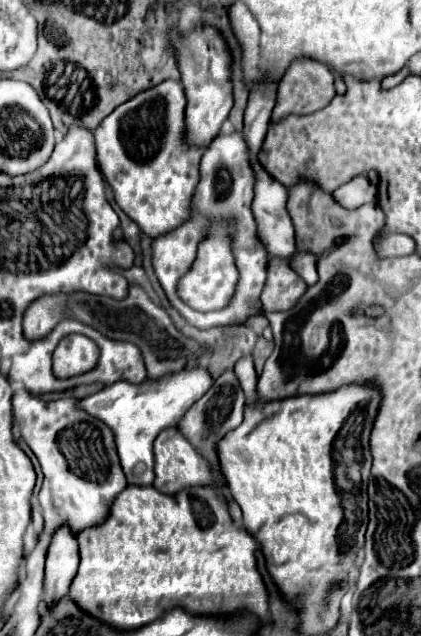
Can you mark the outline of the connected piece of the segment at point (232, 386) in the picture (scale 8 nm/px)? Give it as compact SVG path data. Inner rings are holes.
M230 370L226 374L222 374L218 378L218 384L214 380L214 384L210 386L210 390L200 398L196 400L190 410L182 416L180 424L178 424L178 430L182 432L182 436L186 440L190 440L190 444L194 444L198 448L198 452L202 456L206 456L212 466L214 466L214 474L222 478L222 472L220 472L220 464L218 464L218 456L216 456L216 442L228 432L228 430L234 430L242 424L242 418L244 418L244 392L242 392L242 386L238 384L238 378L236 374ZM222 384L222 386L220 386ZM232 410L232 412L230 412Z

